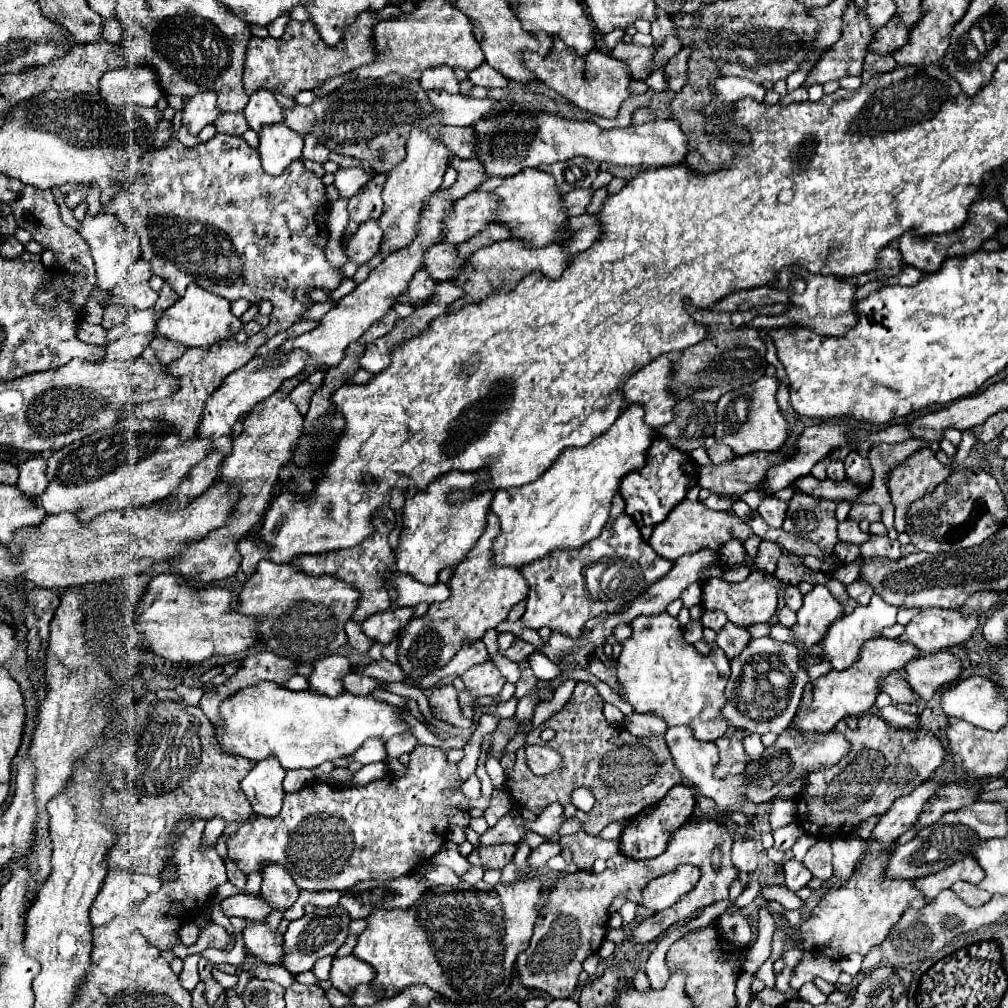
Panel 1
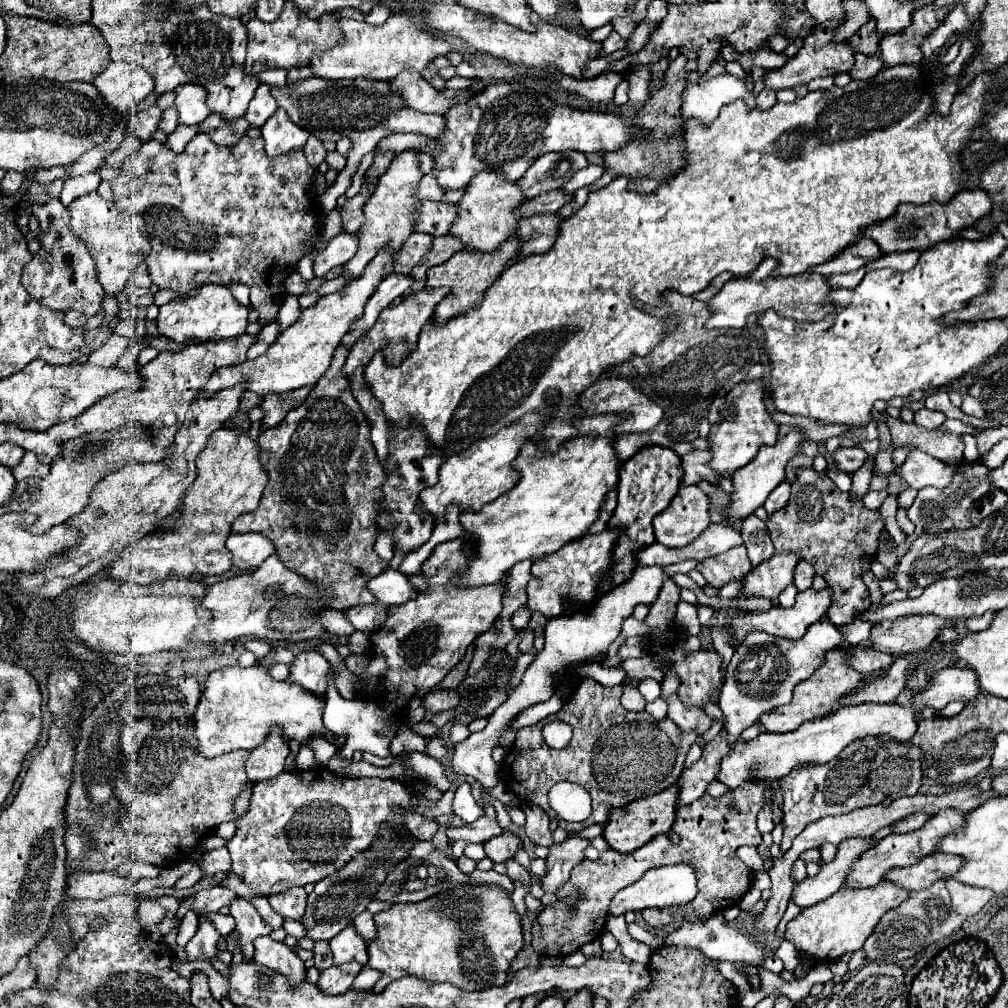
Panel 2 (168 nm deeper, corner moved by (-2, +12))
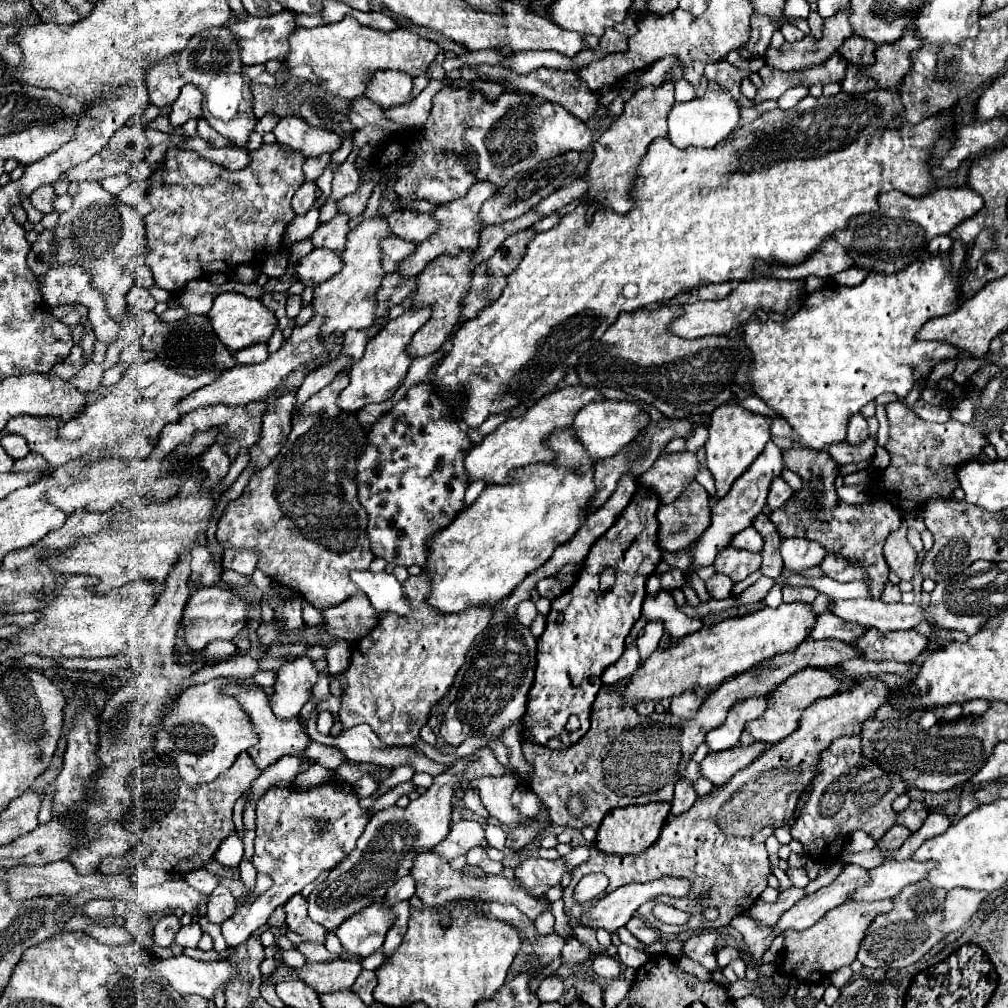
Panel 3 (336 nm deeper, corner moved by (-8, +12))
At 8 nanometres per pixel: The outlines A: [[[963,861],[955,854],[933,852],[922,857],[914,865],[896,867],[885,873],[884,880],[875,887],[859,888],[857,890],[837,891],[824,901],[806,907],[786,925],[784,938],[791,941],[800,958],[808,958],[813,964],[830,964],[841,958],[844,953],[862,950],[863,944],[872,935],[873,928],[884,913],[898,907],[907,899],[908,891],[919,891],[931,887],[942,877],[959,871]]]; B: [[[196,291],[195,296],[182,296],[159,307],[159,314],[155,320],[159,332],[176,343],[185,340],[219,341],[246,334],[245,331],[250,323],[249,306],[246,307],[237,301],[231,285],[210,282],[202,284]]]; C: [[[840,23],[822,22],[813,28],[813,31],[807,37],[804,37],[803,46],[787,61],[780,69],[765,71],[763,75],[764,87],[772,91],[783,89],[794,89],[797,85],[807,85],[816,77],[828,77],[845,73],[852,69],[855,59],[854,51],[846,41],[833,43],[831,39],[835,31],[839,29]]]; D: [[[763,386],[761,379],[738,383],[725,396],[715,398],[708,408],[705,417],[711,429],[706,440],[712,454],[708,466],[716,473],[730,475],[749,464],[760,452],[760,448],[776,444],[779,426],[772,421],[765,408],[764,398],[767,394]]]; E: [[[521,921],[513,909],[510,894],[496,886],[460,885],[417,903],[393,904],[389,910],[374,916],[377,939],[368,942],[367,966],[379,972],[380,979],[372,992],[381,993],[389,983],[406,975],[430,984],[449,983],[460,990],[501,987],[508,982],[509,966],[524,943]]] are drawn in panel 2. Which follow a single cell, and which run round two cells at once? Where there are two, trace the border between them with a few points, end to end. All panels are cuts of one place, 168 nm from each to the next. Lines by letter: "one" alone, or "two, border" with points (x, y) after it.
A: two, border (883, 880), (896, 884), (908, 890)
B: one
C: one
D: one
E: one

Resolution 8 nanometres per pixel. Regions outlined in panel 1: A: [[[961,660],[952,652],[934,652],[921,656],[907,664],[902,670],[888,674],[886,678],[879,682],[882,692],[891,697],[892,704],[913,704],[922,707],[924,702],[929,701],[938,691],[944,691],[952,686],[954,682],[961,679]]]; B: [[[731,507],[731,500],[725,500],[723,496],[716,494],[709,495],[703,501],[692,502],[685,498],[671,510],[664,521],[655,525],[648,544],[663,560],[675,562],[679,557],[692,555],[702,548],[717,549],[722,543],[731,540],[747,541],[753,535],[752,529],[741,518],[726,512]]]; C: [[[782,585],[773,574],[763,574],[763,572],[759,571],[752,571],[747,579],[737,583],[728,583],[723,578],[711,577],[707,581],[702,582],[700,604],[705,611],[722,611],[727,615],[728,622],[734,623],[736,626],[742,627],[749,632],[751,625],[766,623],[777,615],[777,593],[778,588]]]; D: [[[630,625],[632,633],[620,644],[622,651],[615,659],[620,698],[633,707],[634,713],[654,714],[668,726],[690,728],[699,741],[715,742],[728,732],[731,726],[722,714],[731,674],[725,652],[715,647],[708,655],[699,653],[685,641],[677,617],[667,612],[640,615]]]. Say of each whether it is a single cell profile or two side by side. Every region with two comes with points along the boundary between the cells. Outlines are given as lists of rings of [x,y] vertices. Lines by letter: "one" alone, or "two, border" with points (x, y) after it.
A: two, border (902, 670), (902, 675), (909, 687), (923, 702)
B: two, border (700, 502), (708, 508), (725, 512)
C: one
D: one

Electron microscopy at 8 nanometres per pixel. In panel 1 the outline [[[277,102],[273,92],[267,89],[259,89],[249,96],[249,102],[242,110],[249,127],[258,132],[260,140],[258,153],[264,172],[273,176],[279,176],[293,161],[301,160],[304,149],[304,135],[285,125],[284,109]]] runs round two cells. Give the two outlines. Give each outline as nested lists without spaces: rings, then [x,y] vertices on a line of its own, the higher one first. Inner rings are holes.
[[[259,89],[249,96],[242,112],[253,131],[259,132],[265,124],[284,123],[284,109],[277,102],[274,93],[267,89]]]
[[[285,123],[262,125],[258,153],[264,172],[279,176],[295,160],[302,159],[304,135]]]

